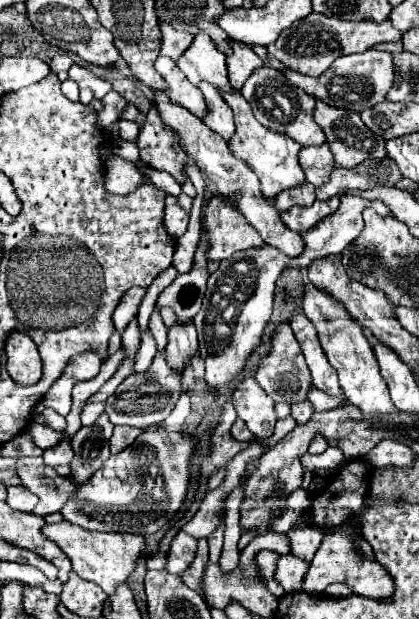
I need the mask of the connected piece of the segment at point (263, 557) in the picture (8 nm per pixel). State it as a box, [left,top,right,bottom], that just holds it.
[257,550,285,598]

